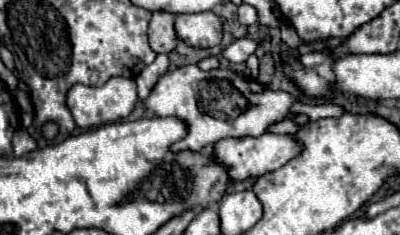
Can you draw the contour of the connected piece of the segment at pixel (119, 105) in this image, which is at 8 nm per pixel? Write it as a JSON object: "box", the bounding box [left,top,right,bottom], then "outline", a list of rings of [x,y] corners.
{"box":[68,77,138,129],"outline":[[[112,77],[108,79],[102,87],[88,87],[88,85],[74,85],[68,95],[68,109],[76,121],[76,125],[80,129],[88,129],[88,127],[98,127],[104,123],[116,123],[122,121],[130,115],[130,111],[134,109],[138,95],[136,95],[136,83],[134,79],[126,79],[126,77]]]}

